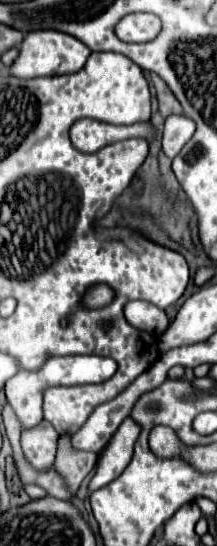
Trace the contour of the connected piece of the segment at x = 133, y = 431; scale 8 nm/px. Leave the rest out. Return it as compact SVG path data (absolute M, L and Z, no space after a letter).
M126 418L124 424L112 436L108 448L104 450L104 454L96 466L96 474L90 480L90 492L112 482L128 466L128 462L132 458L134 442L138 440L138 434L140 434L140 426L132 418Z

